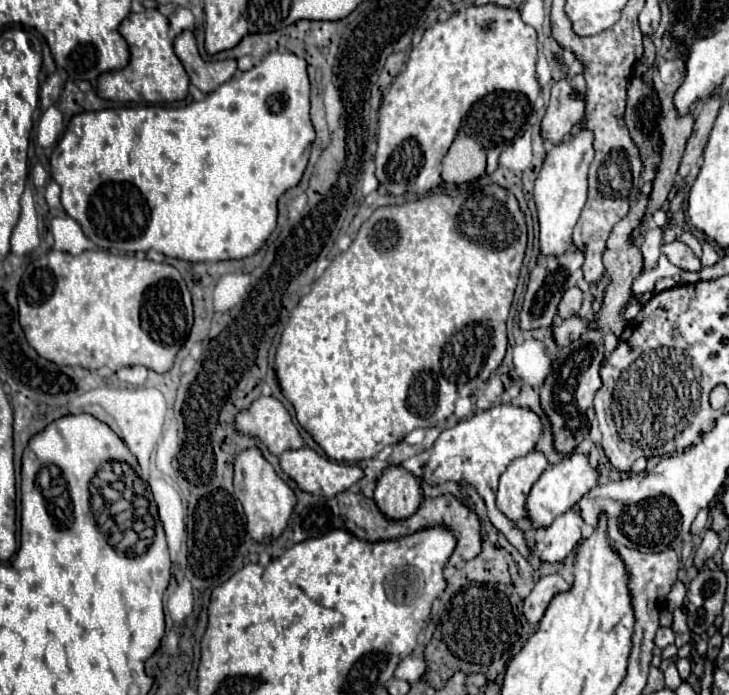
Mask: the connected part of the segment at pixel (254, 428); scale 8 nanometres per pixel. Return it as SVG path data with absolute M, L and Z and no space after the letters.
M259 397L249 409L235 415L233 427L247 437L257 437L273 455L287 449L301 449L303 439L291 421L291 415L275 397Z

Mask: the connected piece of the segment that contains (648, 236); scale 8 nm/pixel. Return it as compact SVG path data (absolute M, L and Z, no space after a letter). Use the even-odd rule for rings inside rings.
M661 227L649 229L643 237L643 243L641 243L643 271L657 267L657 261L659 261L659 255L661 255L661 245L663 245L663 229Z

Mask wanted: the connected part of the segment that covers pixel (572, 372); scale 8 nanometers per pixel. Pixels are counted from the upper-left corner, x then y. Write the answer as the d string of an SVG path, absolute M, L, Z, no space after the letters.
M585 331L569 347L557 351L555 367L551 369L541 387L541 409L545 411L551 423L553 445L561 455L571 455L589 433L589 427L595 419L593 397L595 391L601 387L599 377L601 363L603 363L603 333Z

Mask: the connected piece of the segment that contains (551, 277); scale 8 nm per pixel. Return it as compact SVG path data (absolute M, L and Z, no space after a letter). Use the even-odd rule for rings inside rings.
M571 247L565 255L559 259L539 259L537 267L531 271L531 279L527 283L527 293L523 299L523 309L519 313L519 327L529 331L529 329L541 329L541 327L551 327L553 317L557 315L557 305L563 297L563 291L567 289L567 279L573 271L579 271L583 265L585 251Z

